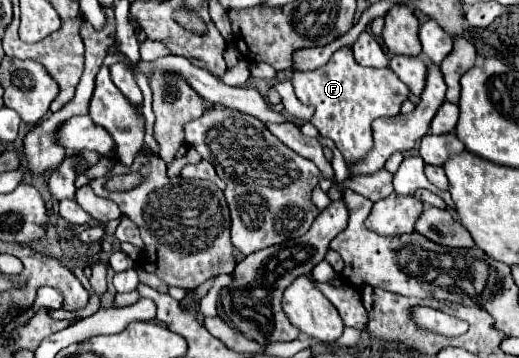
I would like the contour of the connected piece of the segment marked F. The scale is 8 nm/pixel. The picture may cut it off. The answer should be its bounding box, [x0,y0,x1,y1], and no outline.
[292,47,410,167]

